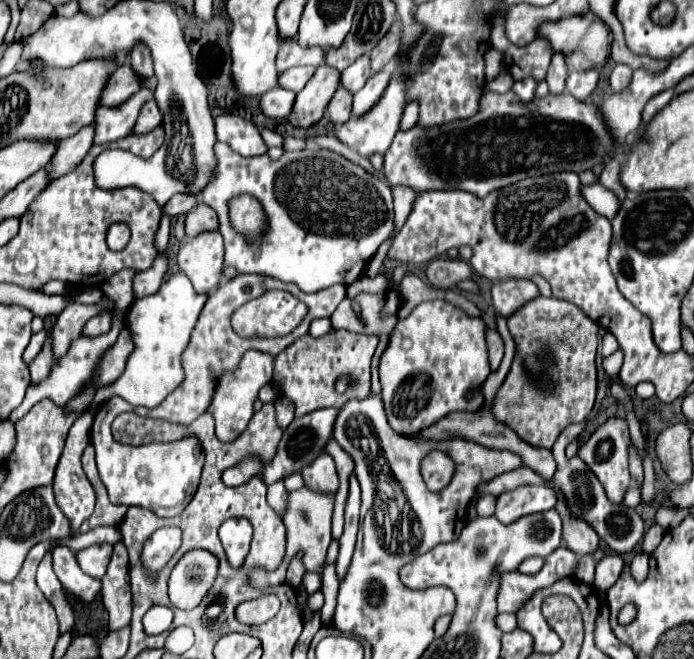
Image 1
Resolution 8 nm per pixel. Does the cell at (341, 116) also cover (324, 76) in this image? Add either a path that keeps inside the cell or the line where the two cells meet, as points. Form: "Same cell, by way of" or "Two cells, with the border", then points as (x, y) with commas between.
Two cells, with the border (325, 115), (327, 105), (329, 105), (329, 101), (331, 101), (331, 99), (333, 98), (335, 91), (337, 91), (338, 88), (340, 88)

